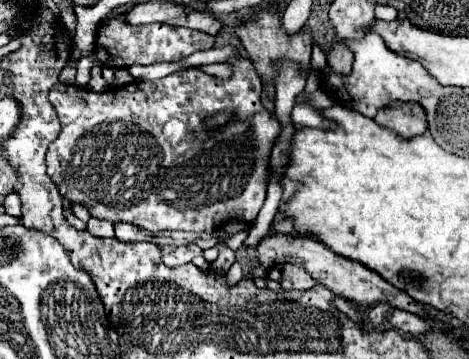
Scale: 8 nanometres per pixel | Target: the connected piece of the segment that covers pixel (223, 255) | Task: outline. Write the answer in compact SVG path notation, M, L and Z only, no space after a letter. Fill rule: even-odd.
M218 242L216 246L218 246L218 258L216 258L216 262L212 262L212 270L226 274L228 268L230 268L230 266L234 264L234 260L236 260L234 250L230 250L224 242Z

